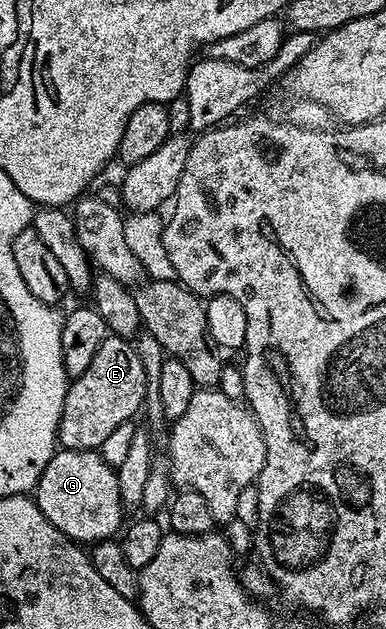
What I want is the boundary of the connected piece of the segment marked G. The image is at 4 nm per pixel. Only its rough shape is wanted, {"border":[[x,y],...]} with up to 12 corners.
{"border":[[56,451],[34,499],[81,546],[125,523],[116,468]]}

